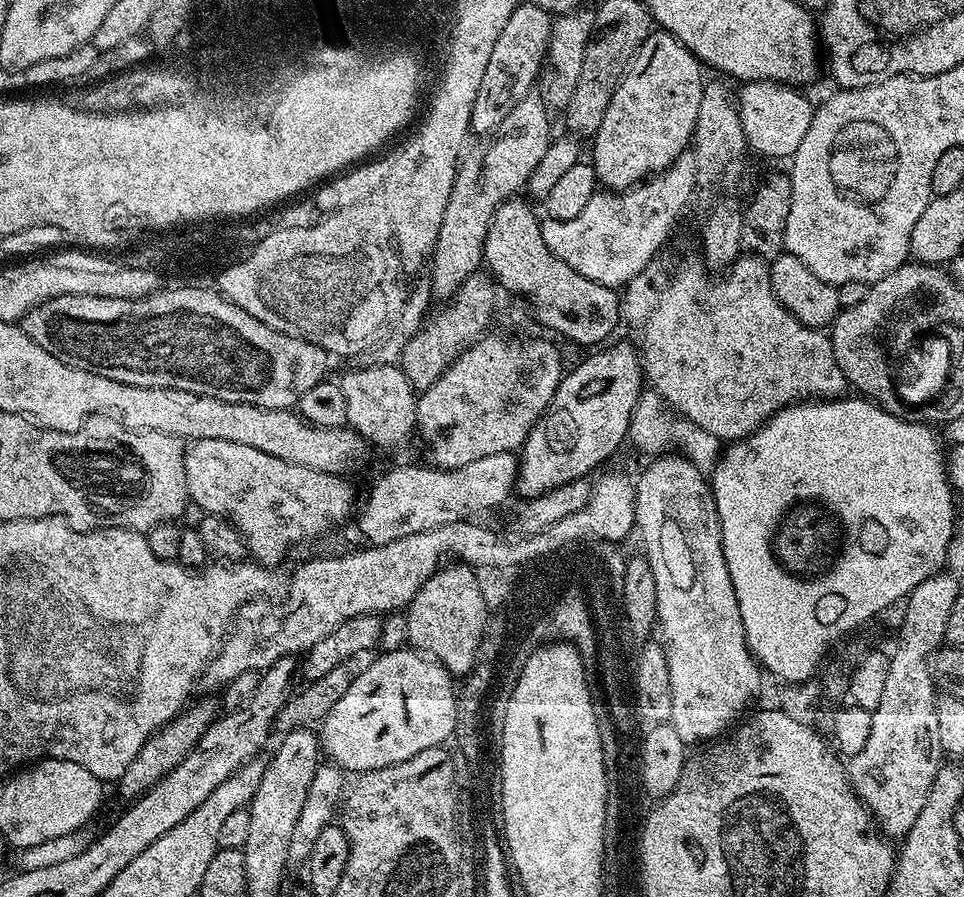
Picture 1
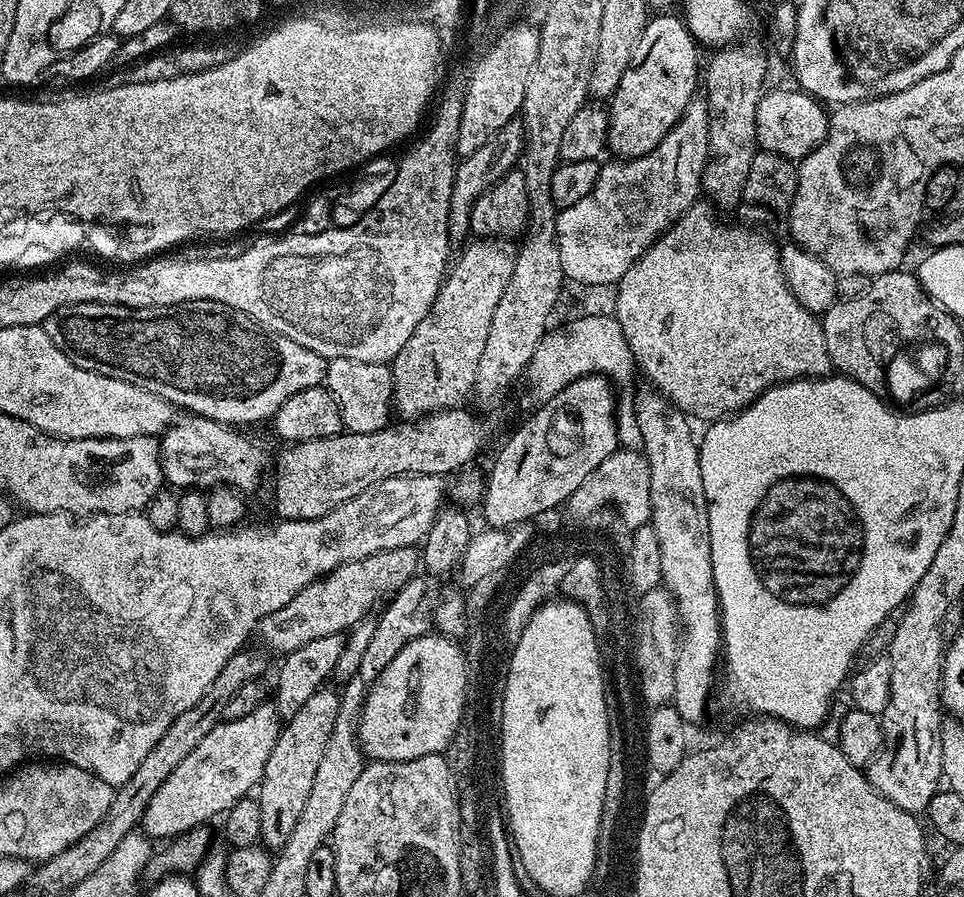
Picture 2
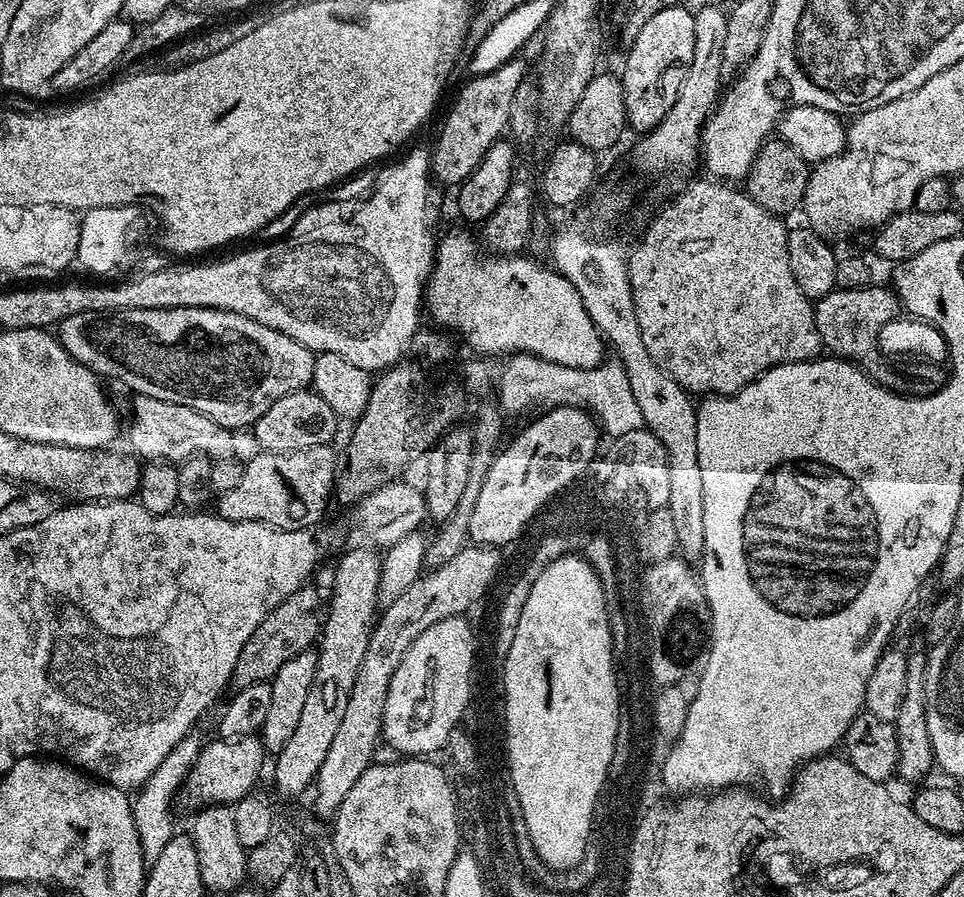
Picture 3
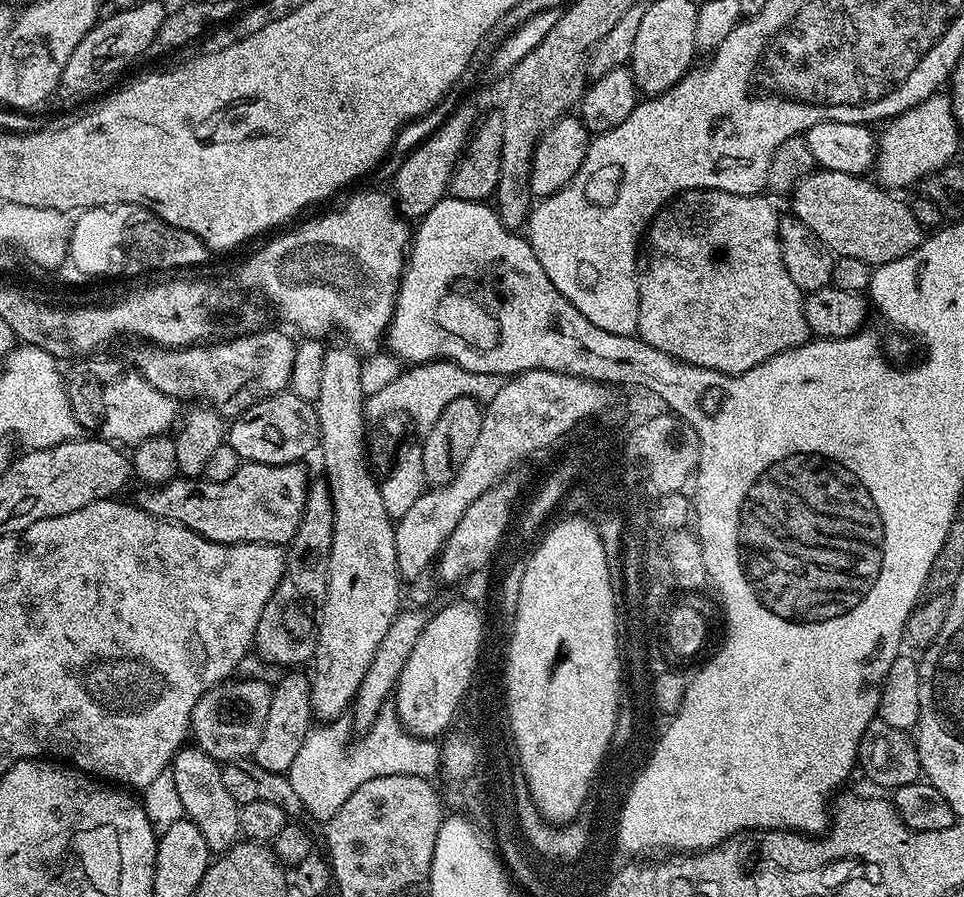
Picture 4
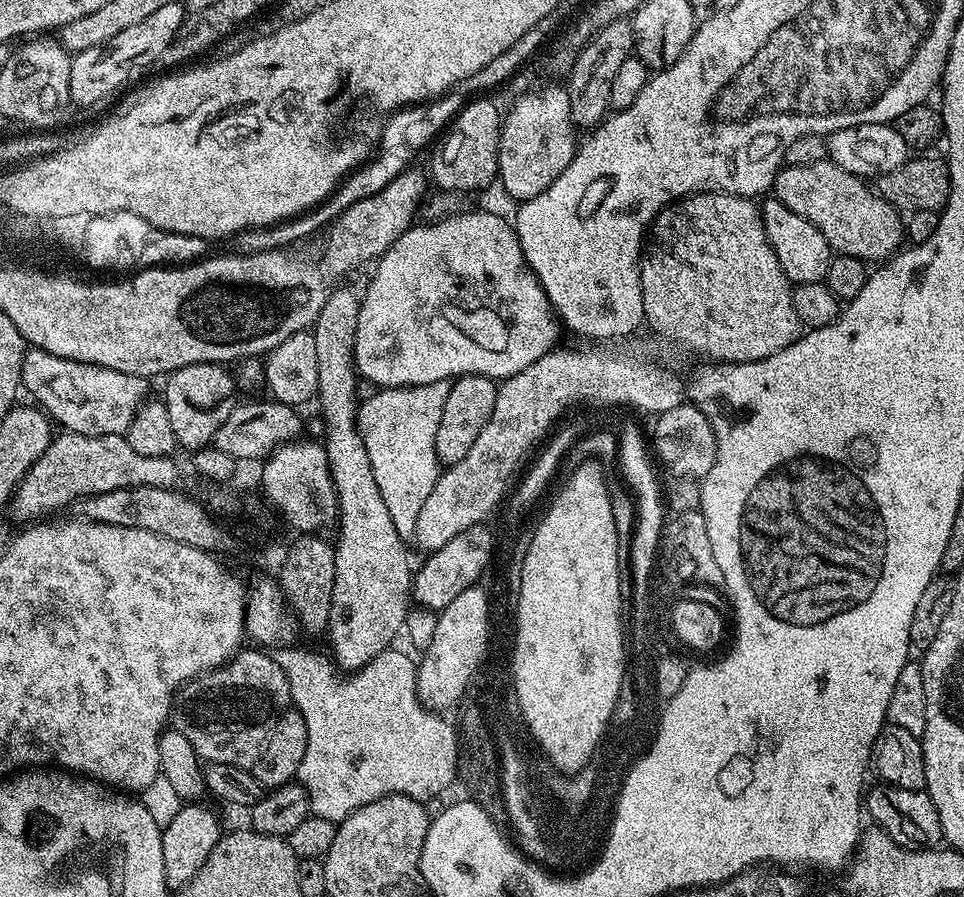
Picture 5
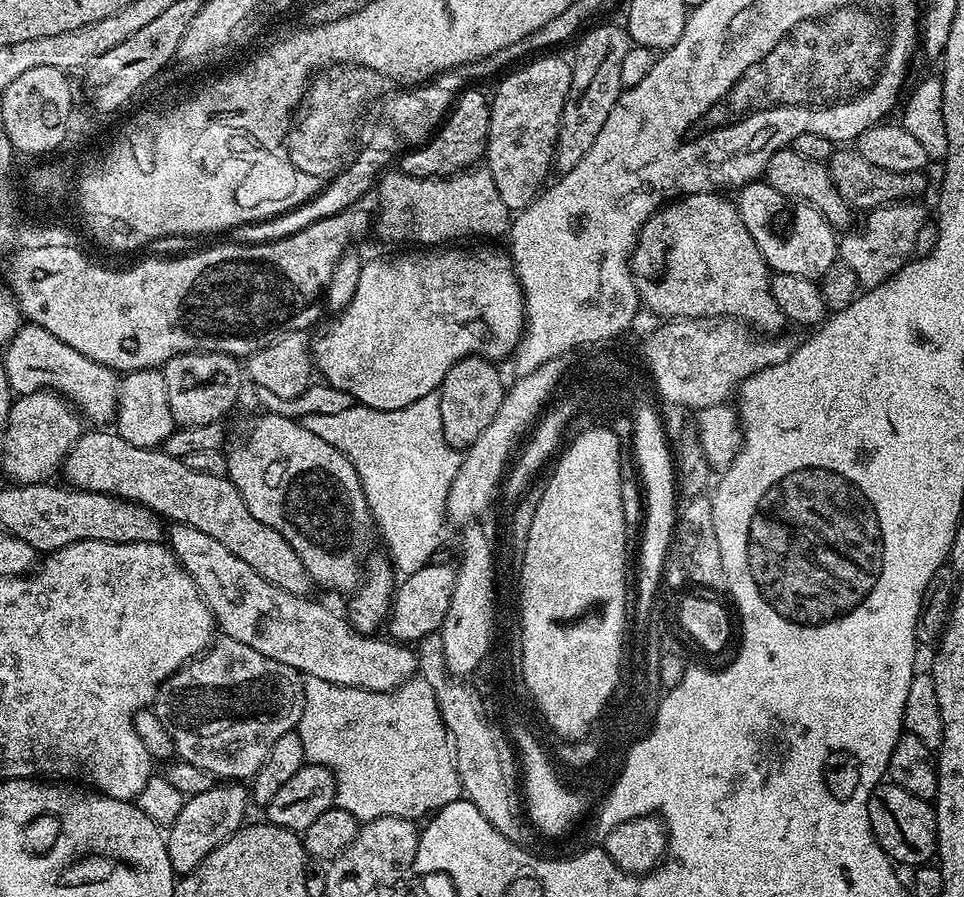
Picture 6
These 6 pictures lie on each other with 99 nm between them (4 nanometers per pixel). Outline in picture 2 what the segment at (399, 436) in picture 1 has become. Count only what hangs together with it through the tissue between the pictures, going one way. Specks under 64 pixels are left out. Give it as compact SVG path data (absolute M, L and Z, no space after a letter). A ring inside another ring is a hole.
M346 358L328 360L324 369L323 387L327 388L338 402L344 428L349 432L376 432L379 428L389 427L388 415L393 415L394 405L392 403L392 370L388 364L378 362L354 362Z

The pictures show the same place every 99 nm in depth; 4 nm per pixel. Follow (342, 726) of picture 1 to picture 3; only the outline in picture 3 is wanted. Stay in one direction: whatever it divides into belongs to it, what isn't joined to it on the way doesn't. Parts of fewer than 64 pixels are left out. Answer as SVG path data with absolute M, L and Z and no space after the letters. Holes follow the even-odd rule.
M446 618L446 621L448 621L448 625L441 624L440 628L430 628L430 630L422 630L422 634L418 634L418 638L413 642L413 644L410 646L410 650L406 650L406 654L402 658L402 662L398 666L398 670L394 672L394 678L392 679L392 682L390 684L390 690L388 691L388 698L386 700L386 710L384 711L384 731L382 733L382 740L387 747L391 748L395 753L403 754L405 757L408 758L420 758L423 757L425 754L432 754L428 752L436 752L438 753L445 747L445 744L447 740L450 738L450 732L454 728L454 724L456 723L456 716L461 716L464 700L466 697L466 693L470 691L470 666L473 666L473 657L471 652L471 637L472 637L472 631L469 628L464 628L464 624L461 620L449 620L449 618Z

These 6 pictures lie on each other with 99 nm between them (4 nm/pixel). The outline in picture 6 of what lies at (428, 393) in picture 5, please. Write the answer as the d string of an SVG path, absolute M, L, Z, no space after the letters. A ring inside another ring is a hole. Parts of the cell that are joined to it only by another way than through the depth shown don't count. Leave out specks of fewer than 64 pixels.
M431 392L418 398L418 402L398 410L374 410L364 404L353 403L350 410L342 410L338 414L306 414L302 422L310 434L322 438L322 442L330 442L330 446L346 454L355 466L375 527L384 531L384 540L388 543L387 555L393 569L405 577L433 563L435 556L432 555L444 540L448 495L462 459L461 453L451 448L442 434L439 395Z

